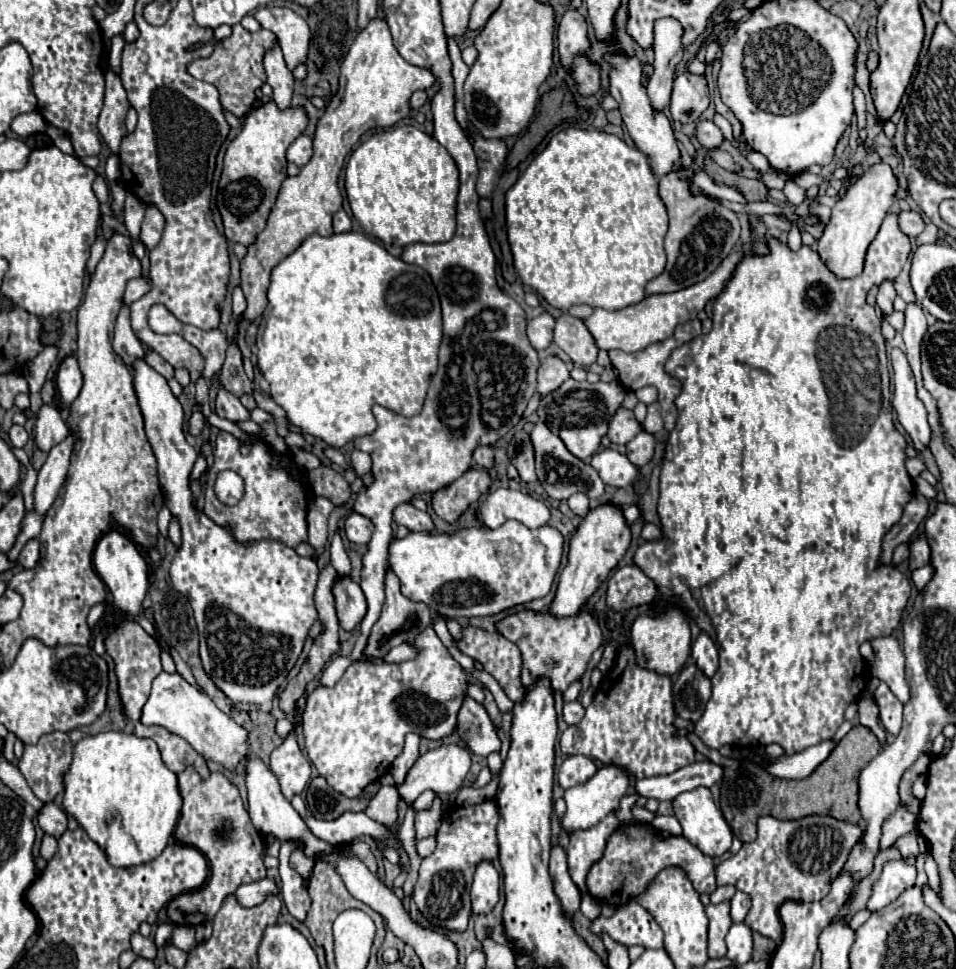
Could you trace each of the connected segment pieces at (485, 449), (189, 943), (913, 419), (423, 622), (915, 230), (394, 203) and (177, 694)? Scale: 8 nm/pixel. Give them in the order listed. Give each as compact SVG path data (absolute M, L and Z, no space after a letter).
M478 446L476 450L474 450L474 462L478 464L478 466L482 466L482 468L490 468L492 466L492 462L494 462L494 452L492 452L492 448L490 446Z
M174 926L172 932L172 944L184 952L190 952L198 942L196 942L196 930L192 926Z
M892 350L892 368L894 368L894 400L892 406L898 414L898 422L904 426L910 444L918 454L922 454L930 442L930 426L926 422L926 408L916 398L914 374L906 360L906 354Z
M388 572L386 576L386 602L382 606L378 622L372 626L372 632L368 636L368 644L364 648L364 656L368 660L380 660L384 658L394 646L400 644L412 644L428 626L432 624L432 610L428 606L422 606L422 602L410 602L406 596L400 594L400 582L394 572Z
M900 212L900 230L910 236L910 238L916 238L922 230L924 230L924 220L918 212Z
M396 126L362 142L346 164L346 196L364 232L386 244L448 242L456 230L458 168L444 146L414 126Z
M162 672L152 686L152 694L142 710L144 724L164 726L166 730L182 736L200 756L206 760L222 764L226 770L242 770L250 754L250 736L240 724L236 724L228 714L224 714L206 694L190 686L180 674Z

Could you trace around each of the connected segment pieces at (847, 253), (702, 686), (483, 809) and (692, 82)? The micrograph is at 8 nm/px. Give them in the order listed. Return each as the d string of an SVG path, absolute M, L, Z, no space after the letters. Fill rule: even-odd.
M880 162L872 166L856 184L852 184L846 196L834 204L830 220L826 222L826 228L818 240L816 252L820 254L820 260L828 266L828 270L836 274L836 278L854 278L864 270L866 250L878 234L886 210L892 206L896 188L898 180L892 174L890 166Z
M688 664L682 668L672 688L678 716L690 722L698 722L710 698L710 680L694 664Z
M486 800L476 806L458 808L456 812L442 818L442 824L436 832L438 846L432 856L422 860L418 882L414 886L414 900L418 910L434 928L448 928L462 932L466 930L470 918L470 886L480 862L490 862L498 858L496 842L496 824L498 824L498 806L494 800Z
M686 70L676 76L670 102L672 120L678 120L682 124L694 122L708 108L708 102L710 94L704 74L692 74Z

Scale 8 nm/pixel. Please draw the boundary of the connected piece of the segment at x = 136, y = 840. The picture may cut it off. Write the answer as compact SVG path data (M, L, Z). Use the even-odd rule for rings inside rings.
M106 732L82 738L74 746L74 758L64 776L64 784L64 810L74 816L86 834L106 852L106 858L112 866L130 868L146 864L166 848L178 822L182 798L178 792L176 774L164 766L154 740L138 738L126 732Z

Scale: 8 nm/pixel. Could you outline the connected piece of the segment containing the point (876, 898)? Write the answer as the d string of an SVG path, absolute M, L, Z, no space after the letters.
M902 860L896 862L888 862L882 870L880 880L876 882L872 896L868 900L868 910L880 910L884 906L888 906L890 902L894 902L900 892L908 886L914 886L916 882L916 868L904 864Z

